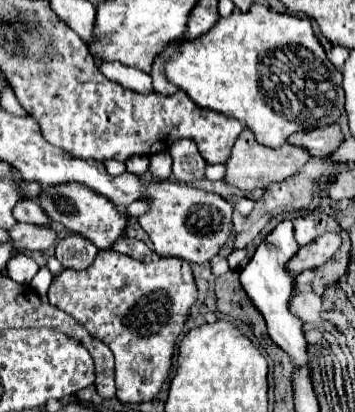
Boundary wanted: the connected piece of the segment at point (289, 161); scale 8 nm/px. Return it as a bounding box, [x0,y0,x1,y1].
[227,129,311,191]

